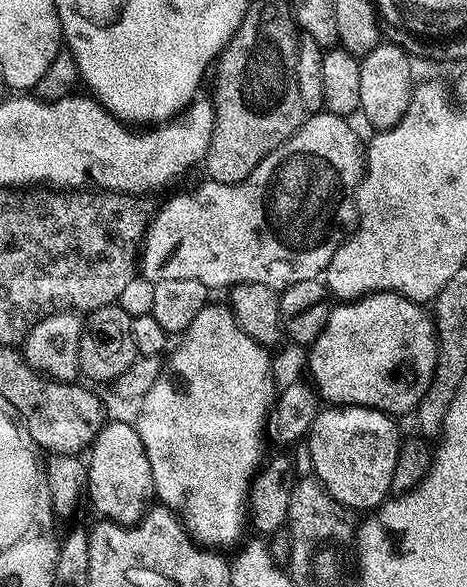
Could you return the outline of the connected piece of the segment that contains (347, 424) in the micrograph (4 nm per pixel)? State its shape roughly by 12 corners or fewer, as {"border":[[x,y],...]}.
{"border":[[332,405],[310,471],[345,509],[389,498],[402,438],[372,407]]}

